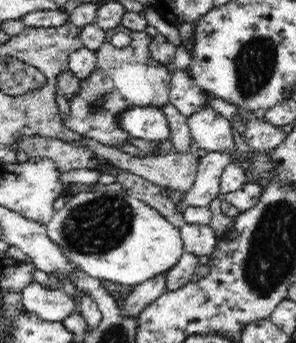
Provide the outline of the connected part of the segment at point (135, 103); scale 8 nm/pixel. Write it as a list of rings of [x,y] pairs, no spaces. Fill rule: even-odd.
[[[123,24],[106,31],[106,41],[96,52],[96,69],[91,72],[87,81],[80,83],[80,88],[69,102],[71,115],[63,116],[64,124],[80,137],[95,140],[101,145],[117,148],[119,143],[128,143],[130,135],[121,129],[117,119],[126,111],[135,107],[163,108],[170,102],[169,89],[172,75],[166,65],[151,56],[152,41],[146,32],[135,32]],[[125,33],[131,37],[131,43],[123,49],[117,49],[110,42],[113,35]]]

